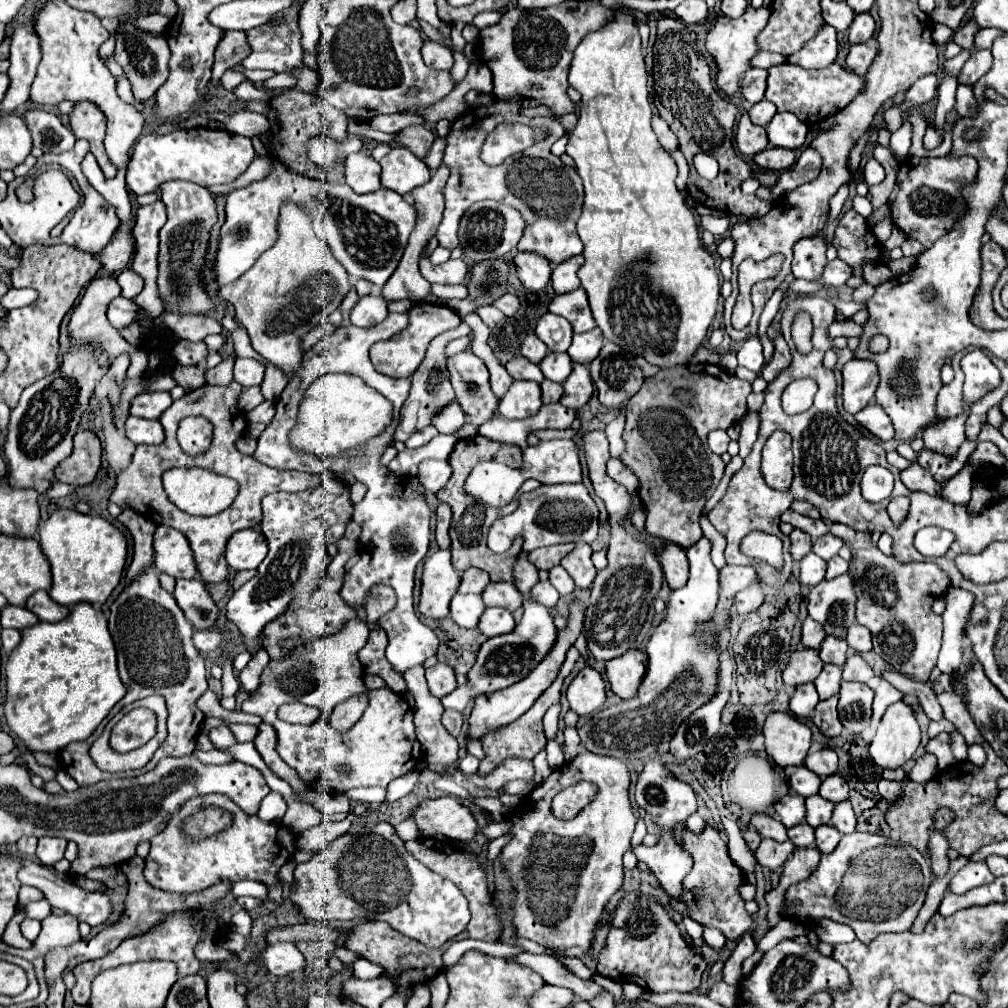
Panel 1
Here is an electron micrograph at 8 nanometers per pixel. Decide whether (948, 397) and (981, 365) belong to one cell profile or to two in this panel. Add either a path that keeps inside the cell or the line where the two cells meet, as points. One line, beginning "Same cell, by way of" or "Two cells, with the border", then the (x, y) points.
Two cells, with the border (967, 404), (966, 401), (964, 401), (964, 393), (962, 393), (964, 377), (961, 368), (961, 360), (963, 359), (963, 356), (966, 356), (969, 352)

